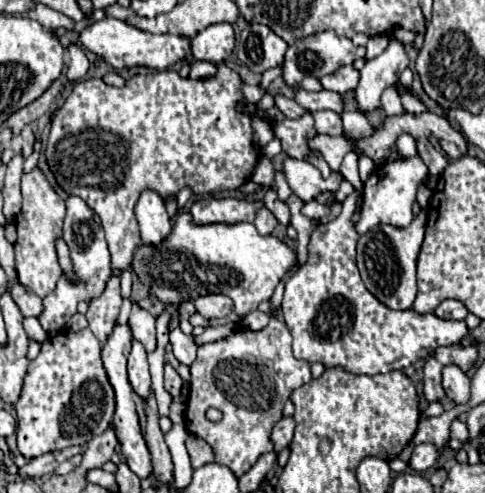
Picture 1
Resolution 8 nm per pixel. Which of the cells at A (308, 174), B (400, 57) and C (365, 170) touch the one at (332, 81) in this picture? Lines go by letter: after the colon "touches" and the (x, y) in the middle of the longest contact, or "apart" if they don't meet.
A: apart
B: touches (357, 81)
C: apart

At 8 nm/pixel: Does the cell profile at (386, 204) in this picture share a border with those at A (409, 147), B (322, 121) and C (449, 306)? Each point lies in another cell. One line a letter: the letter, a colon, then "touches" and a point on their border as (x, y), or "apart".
A: touches (410, 157)
B: apart
C: apart

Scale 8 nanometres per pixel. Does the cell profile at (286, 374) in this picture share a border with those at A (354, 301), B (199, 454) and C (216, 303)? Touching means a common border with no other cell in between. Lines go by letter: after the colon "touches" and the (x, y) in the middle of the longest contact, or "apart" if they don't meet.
A: touches (291, 345)
B: touches (205, 442)
C: apart

